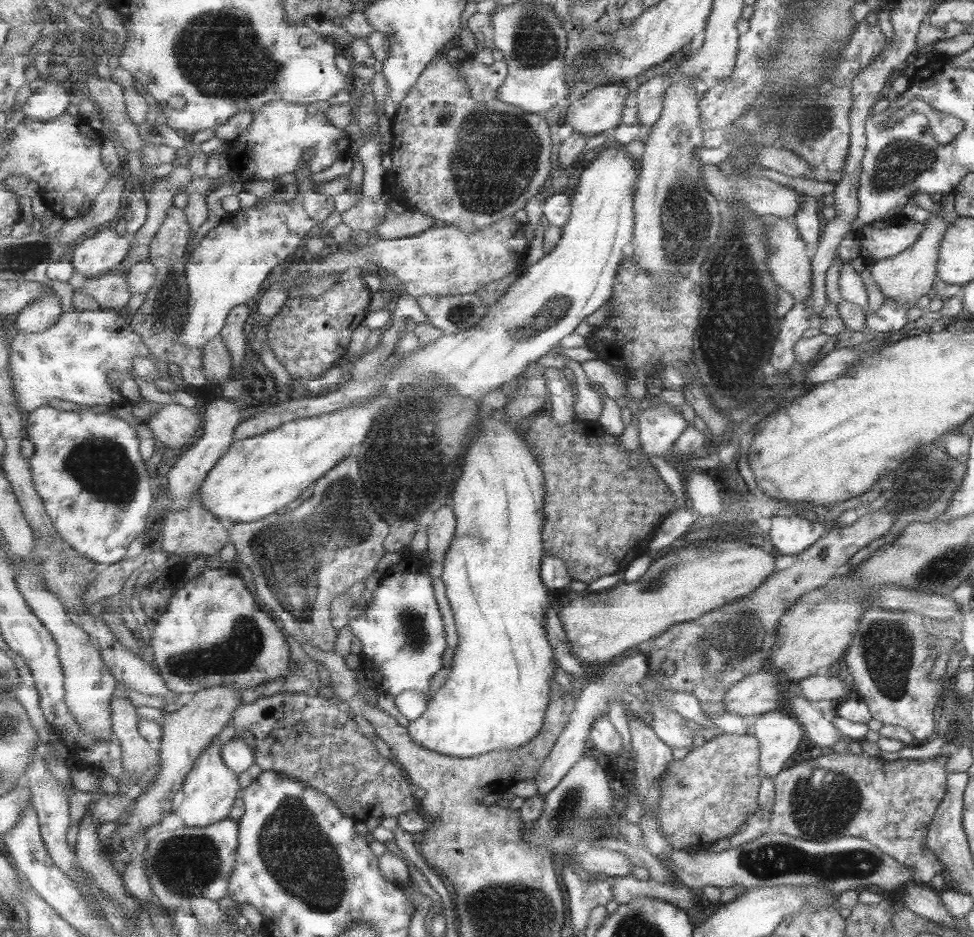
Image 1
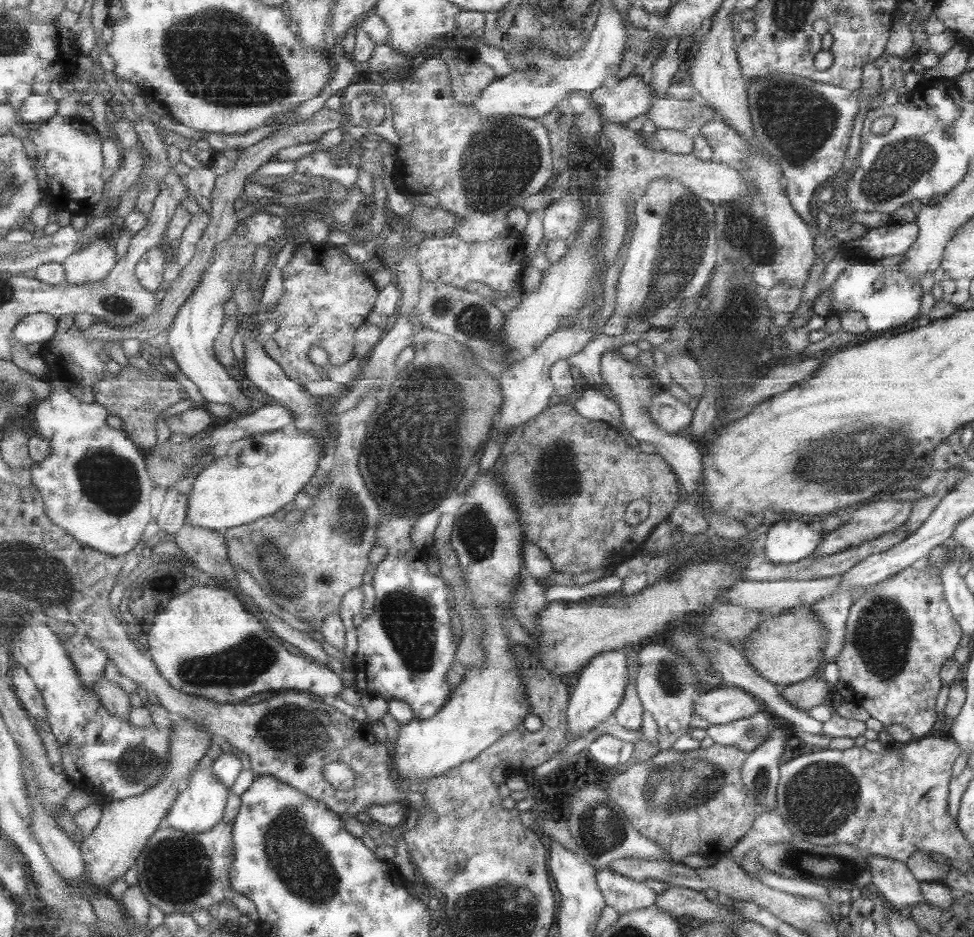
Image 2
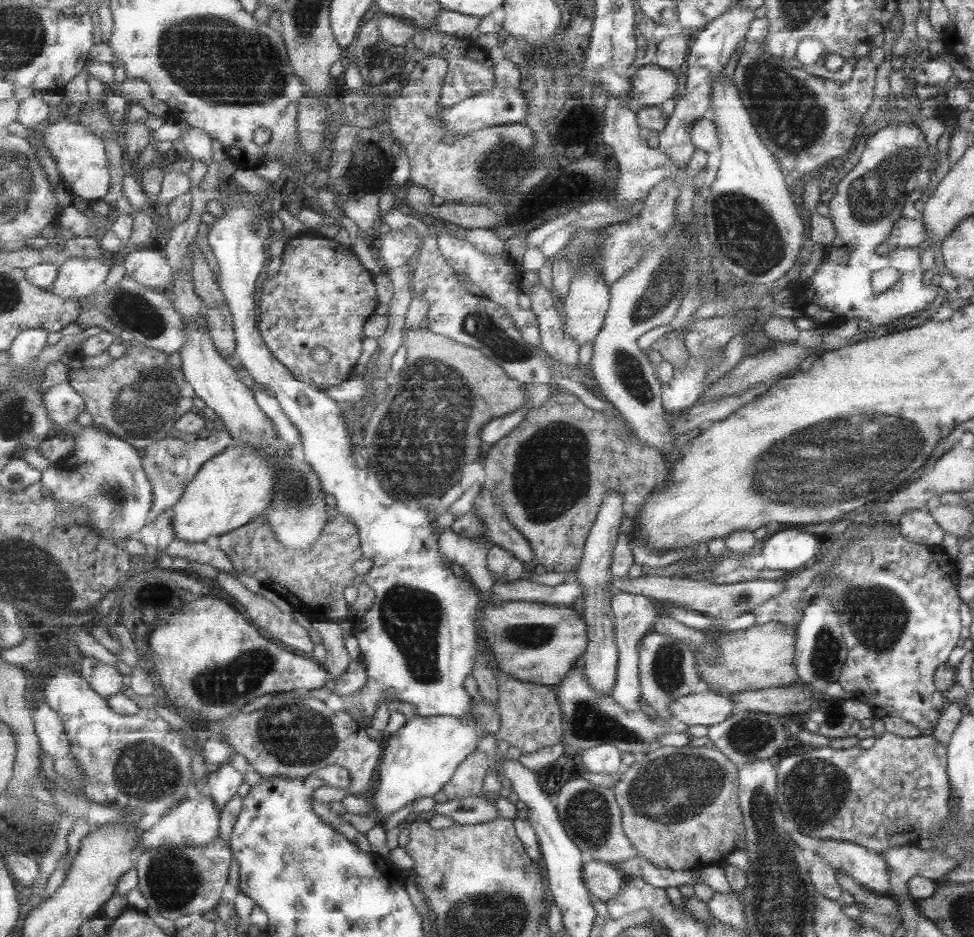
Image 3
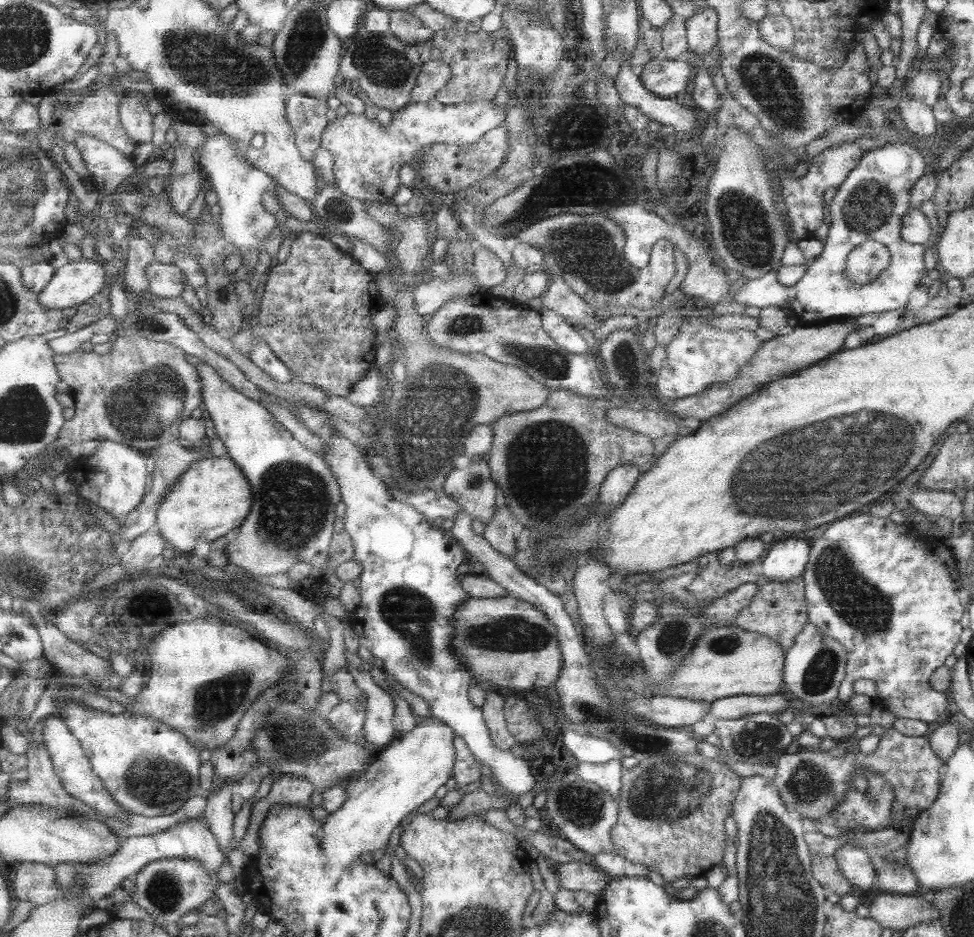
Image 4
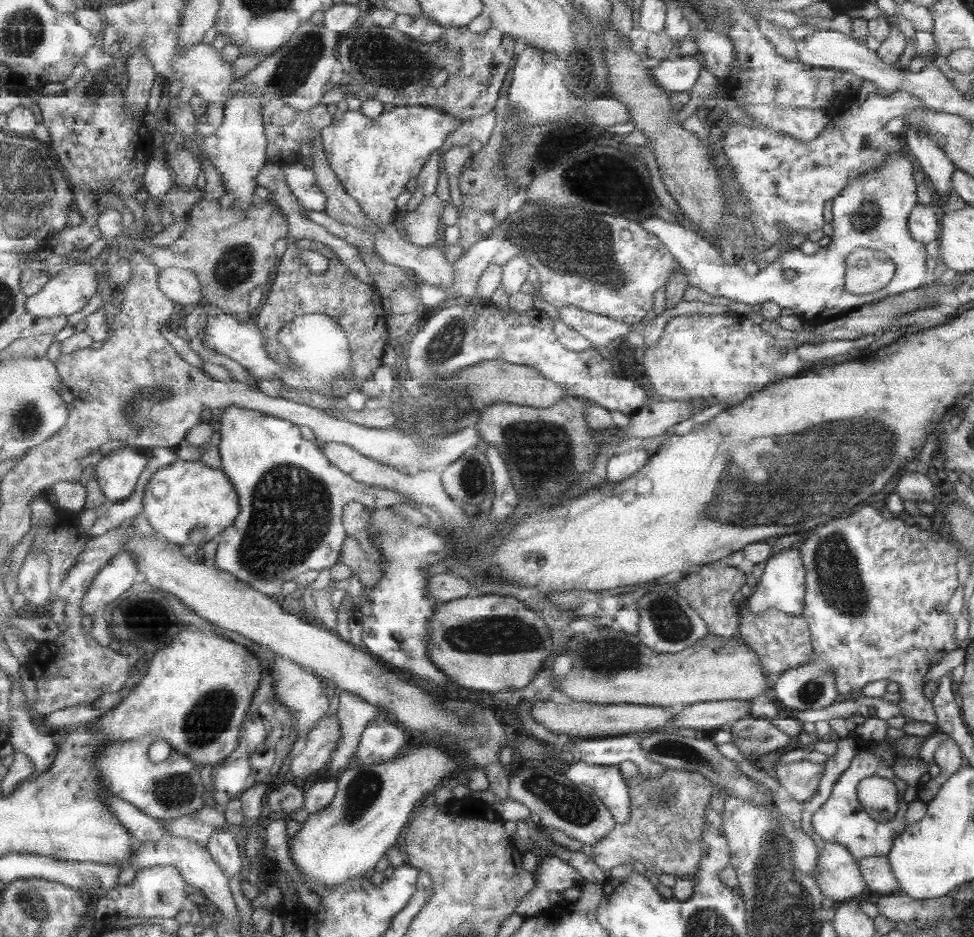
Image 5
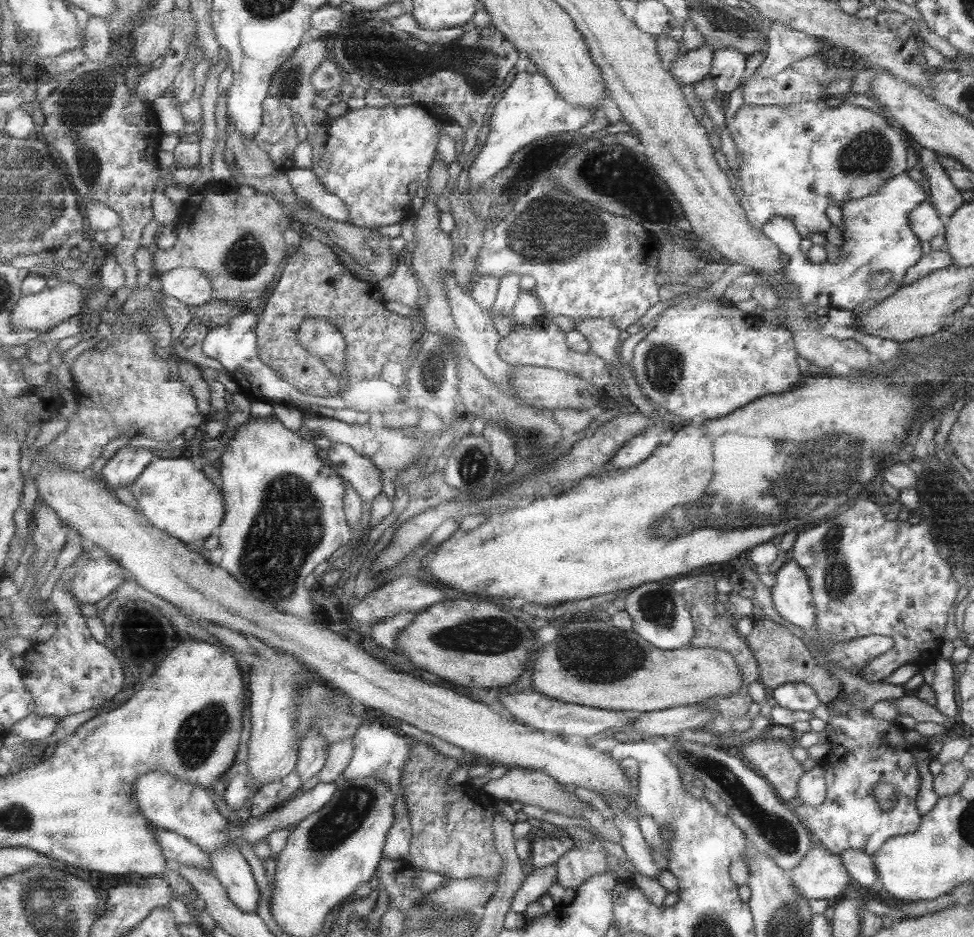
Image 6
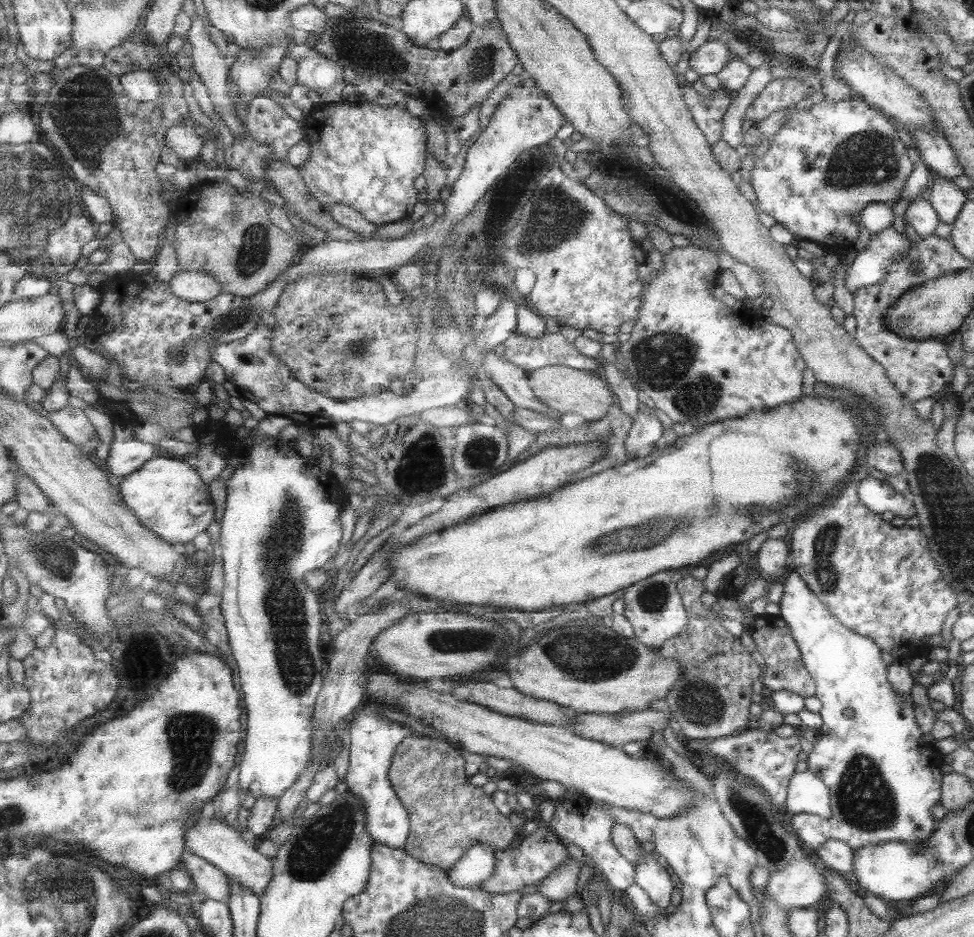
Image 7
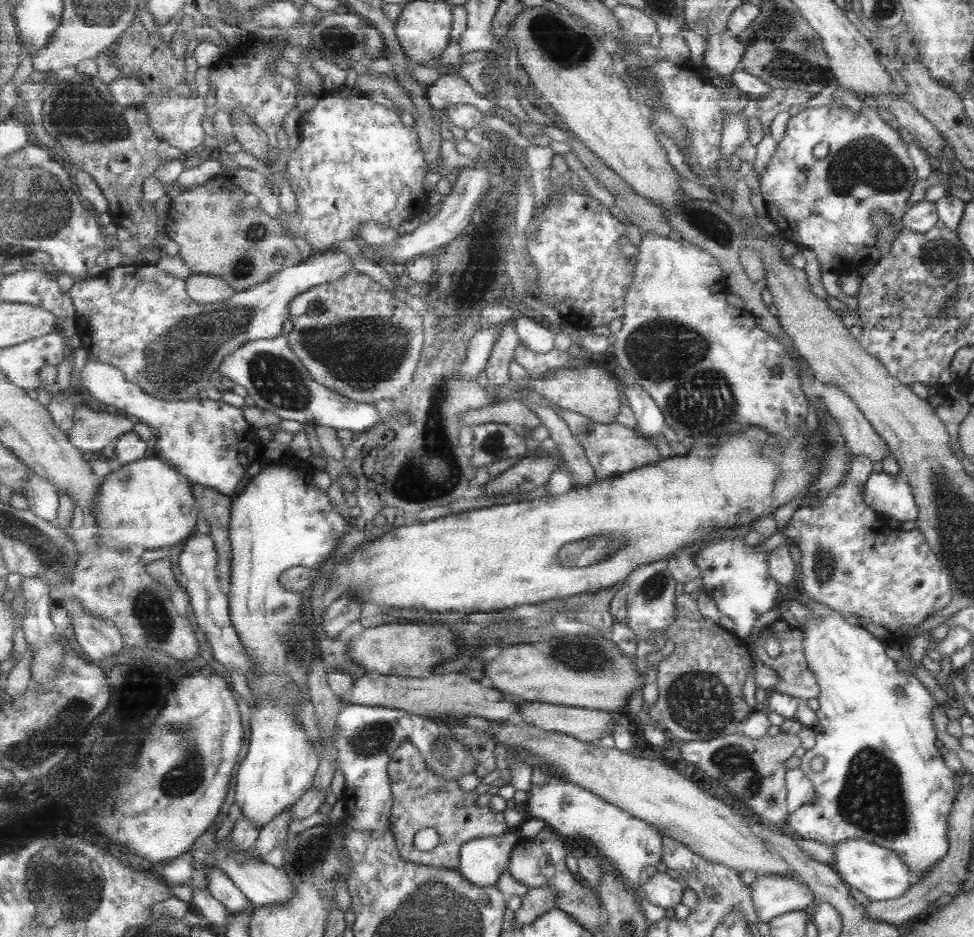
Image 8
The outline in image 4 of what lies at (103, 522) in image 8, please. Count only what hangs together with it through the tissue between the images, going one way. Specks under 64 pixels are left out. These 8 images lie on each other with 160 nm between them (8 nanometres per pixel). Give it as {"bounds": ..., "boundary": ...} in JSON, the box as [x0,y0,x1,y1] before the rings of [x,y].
{"bounds":[156,456,253,552],"boundary":[[[227,456],[195,461],[174,484],[159,505],[156,531],[161,533],[173,550],[191,552],[199,542],[213,542],[239,528],[253,507],[253,489],[249,479]]]}

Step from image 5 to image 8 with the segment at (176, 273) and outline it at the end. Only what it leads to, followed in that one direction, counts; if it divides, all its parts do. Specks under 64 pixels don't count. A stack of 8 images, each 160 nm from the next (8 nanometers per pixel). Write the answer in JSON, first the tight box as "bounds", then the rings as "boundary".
{"bounds":[186,274,237,305],"boundary":[[[194,274],[186,282],[189,299],[202,305],[227,302],[237,294],[231,285],[218,277]]]}

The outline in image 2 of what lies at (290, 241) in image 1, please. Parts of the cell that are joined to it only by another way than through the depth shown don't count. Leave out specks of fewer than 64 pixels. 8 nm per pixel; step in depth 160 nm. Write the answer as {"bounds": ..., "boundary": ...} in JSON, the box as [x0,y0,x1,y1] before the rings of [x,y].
{"bounds":[168,212,290,412],"boundary":[[[257,212],[242,220],[239,228],[229,236],[229,240],[217,244],[215,260],[211,262],[211,267],[205,269],[201,284],[197,286],[193,296],[185,302],[175,317],[175,322],[168,334],[172,358],[180,371],[196,384],[200,394],[208,402],[231,404],[241,412],[249,408],[249,400],[237,384],[237,374],[228,370],[221,360],[217,359],[214,346],[228,317],[225,312],[226,304],[233,303],[231,293],[233,293],[234,280],[231,280],[231,273],[234,272],[234,268],[253,267],[255,265],[253,258],[259,246],[265,245],[272,253],[280,240],[290,241],[290,231],[285,220],[277,215]]]}

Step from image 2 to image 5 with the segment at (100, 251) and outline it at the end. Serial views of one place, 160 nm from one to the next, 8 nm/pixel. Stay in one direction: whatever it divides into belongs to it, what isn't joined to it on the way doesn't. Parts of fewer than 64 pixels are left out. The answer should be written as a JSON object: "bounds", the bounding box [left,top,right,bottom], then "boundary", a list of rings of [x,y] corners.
{"bounds":[27,261,99,319],"boundary":[[[91,261],[77,265],[72,263],[64,265],[63,269],[51,278],[39,293],[28,298],[27,309],[29,314],[43,319],[61,315],[71,316],[71,314],[83,310],[83,306],[87,306],[87,302],[97,294],[99,282],[99,274],[91,266]]]}

